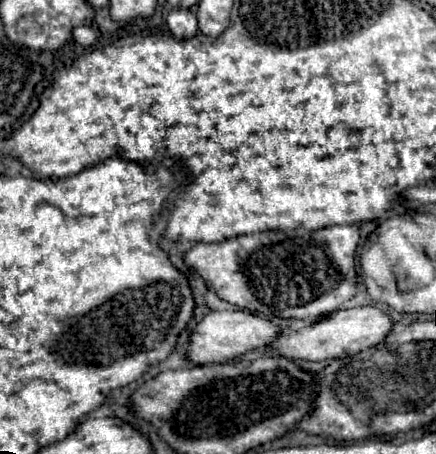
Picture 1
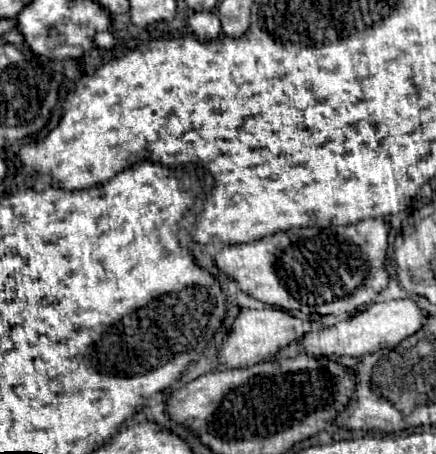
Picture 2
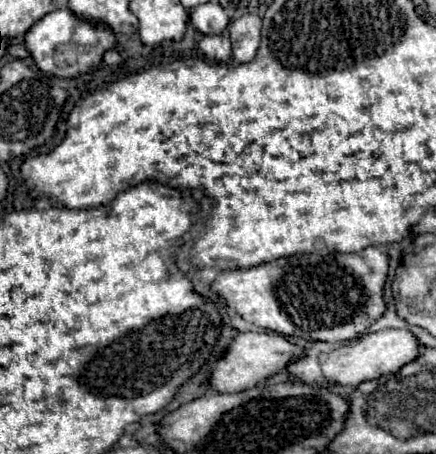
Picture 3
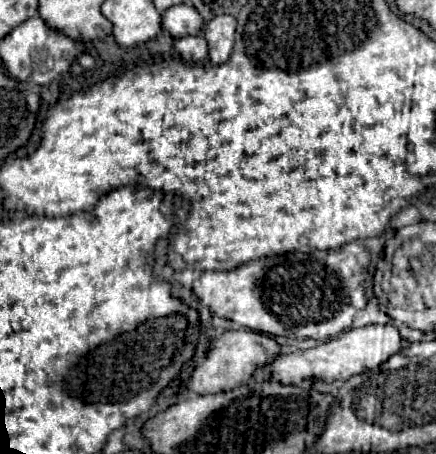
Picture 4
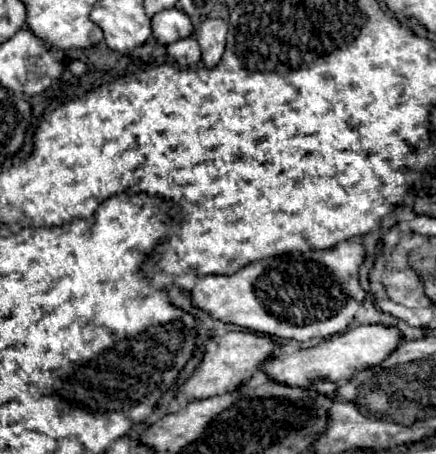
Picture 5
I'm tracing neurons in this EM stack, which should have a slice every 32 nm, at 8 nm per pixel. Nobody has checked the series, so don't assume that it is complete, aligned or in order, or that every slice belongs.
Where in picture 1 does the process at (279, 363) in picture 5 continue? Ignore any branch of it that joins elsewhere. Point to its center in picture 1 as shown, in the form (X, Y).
(343, 334)

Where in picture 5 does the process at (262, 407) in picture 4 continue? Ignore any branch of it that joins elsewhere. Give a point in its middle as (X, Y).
(245, 436)

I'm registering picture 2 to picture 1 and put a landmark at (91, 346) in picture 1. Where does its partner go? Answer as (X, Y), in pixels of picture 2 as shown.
(132, 351)

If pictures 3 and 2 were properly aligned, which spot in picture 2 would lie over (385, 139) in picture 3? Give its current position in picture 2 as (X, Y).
(377, 112)

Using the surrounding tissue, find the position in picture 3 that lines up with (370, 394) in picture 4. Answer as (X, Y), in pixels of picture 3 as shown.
(380, 400)

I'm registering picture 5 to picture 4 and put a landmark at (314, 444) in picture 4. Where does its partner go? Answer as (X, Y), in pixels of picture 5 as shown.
(323, 442)

